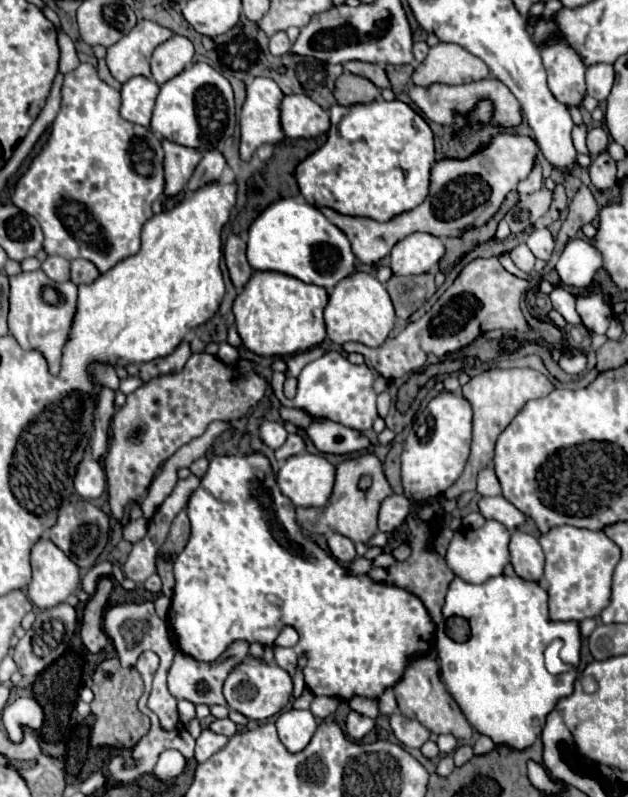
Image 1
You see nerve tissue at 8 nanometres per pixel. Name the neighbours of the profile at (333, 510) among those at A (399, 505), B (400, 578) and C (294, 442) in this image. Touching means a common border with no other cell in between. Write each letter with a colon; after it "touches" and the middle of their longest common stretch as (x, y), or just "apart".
A: touches (378, 510)
B: apart
C: apart

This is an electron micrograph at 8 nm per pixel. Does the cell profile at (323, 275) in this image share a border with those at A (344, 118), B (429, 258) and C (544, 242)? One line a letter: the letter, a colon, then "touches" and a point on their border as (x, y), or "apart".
A: touches (308, 202)
B: apart
C: apart

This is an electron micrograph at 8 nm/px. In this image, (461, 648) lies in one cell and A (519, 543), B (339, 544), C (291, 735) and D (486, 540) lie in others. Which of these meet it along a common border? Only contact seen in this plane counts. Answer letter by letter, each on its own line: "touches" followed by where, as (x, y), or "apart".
A: touches (526, 579)
B: apart
C: apart
D: touches (477, 583)

